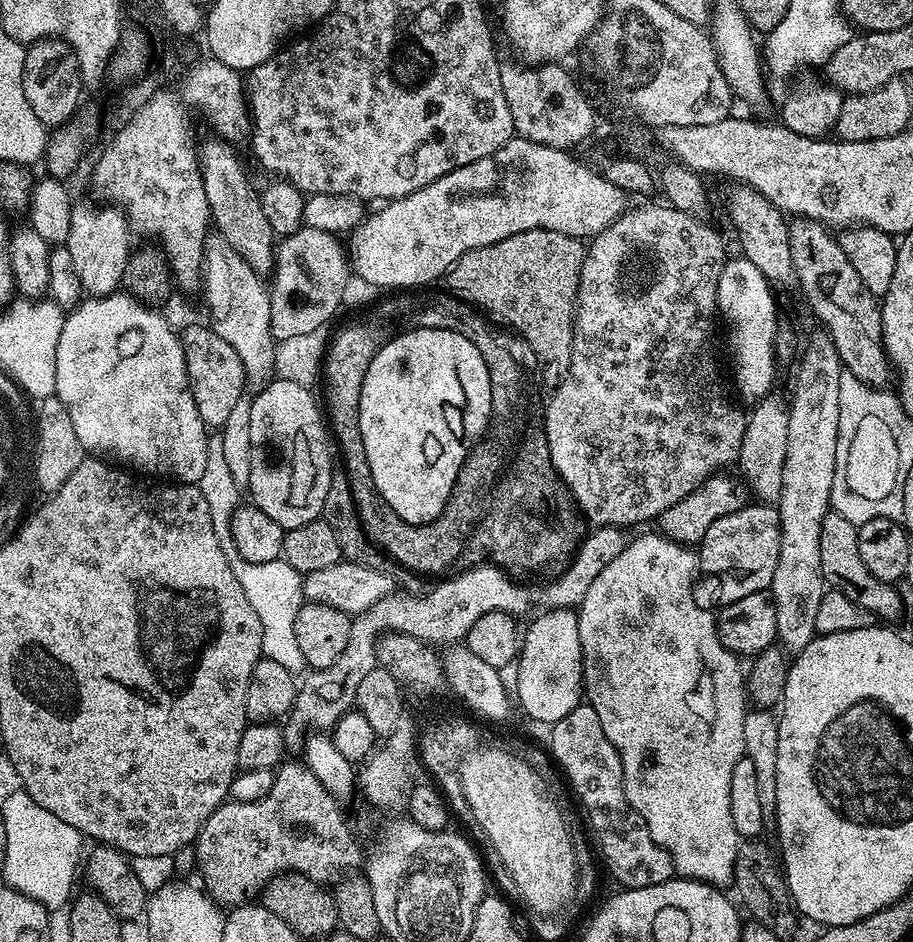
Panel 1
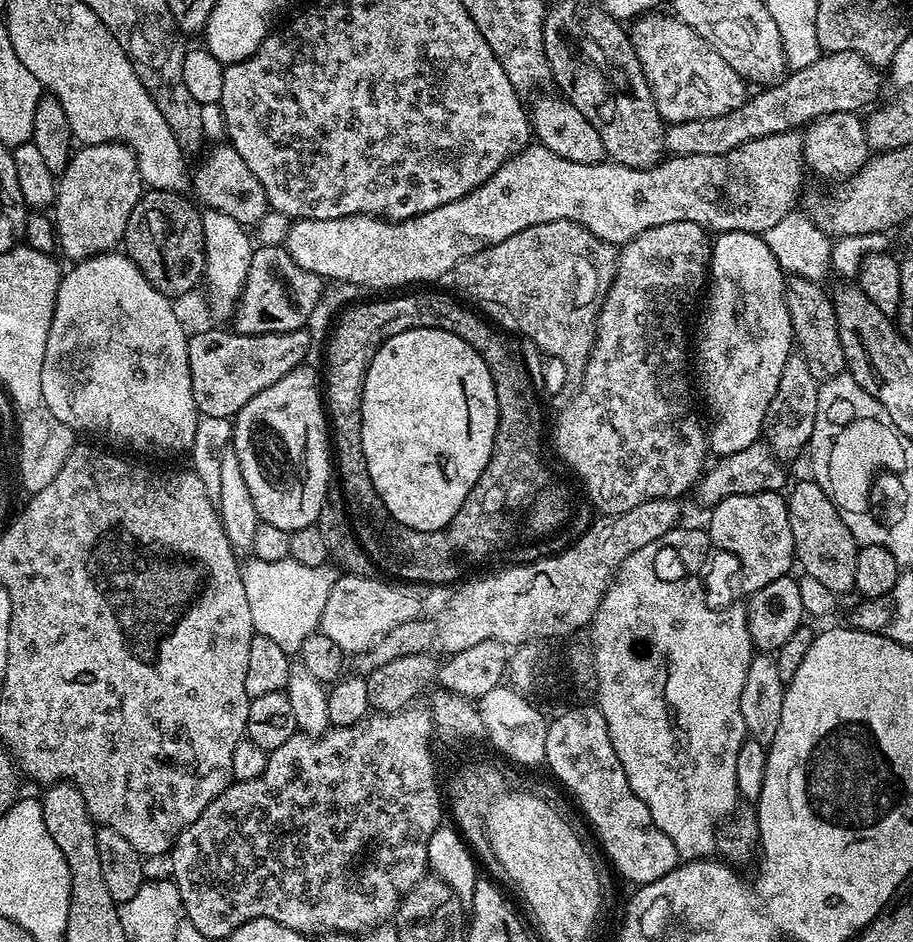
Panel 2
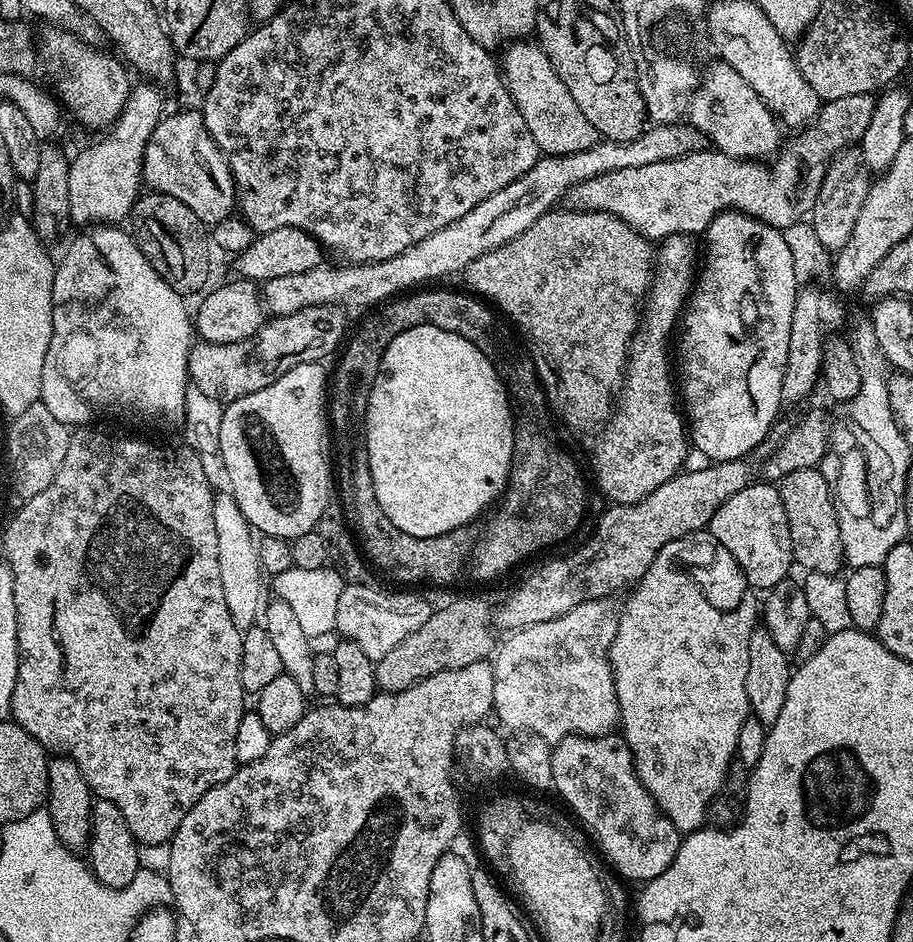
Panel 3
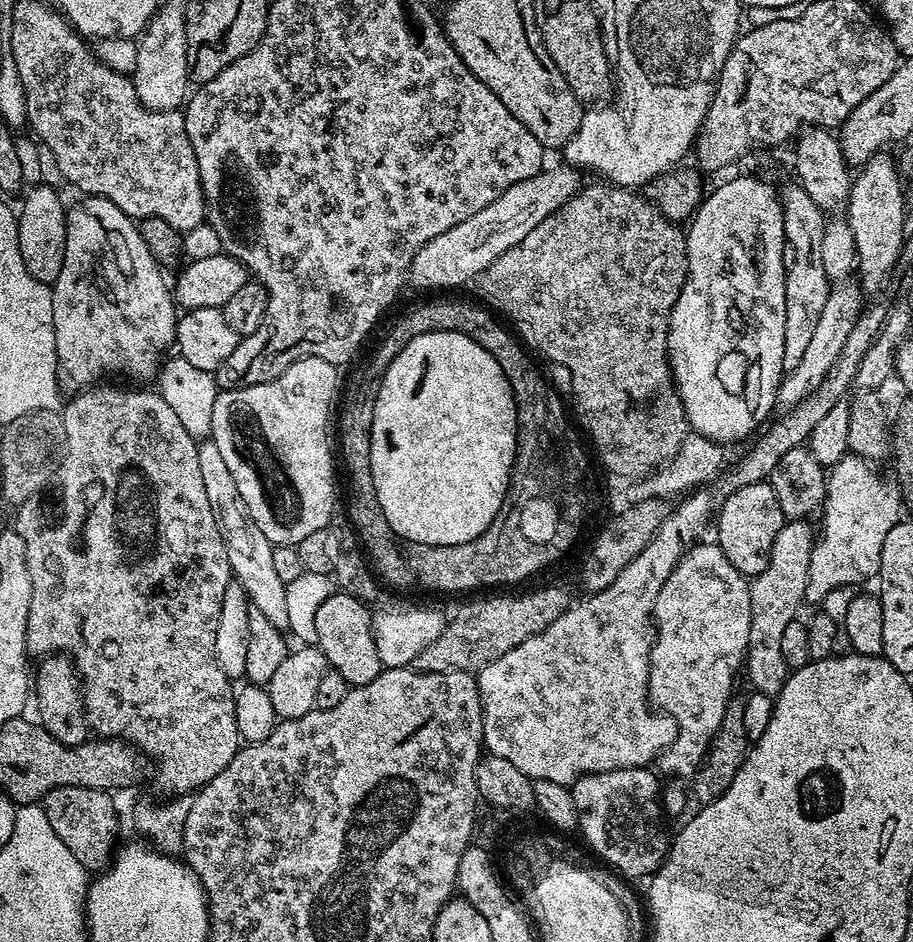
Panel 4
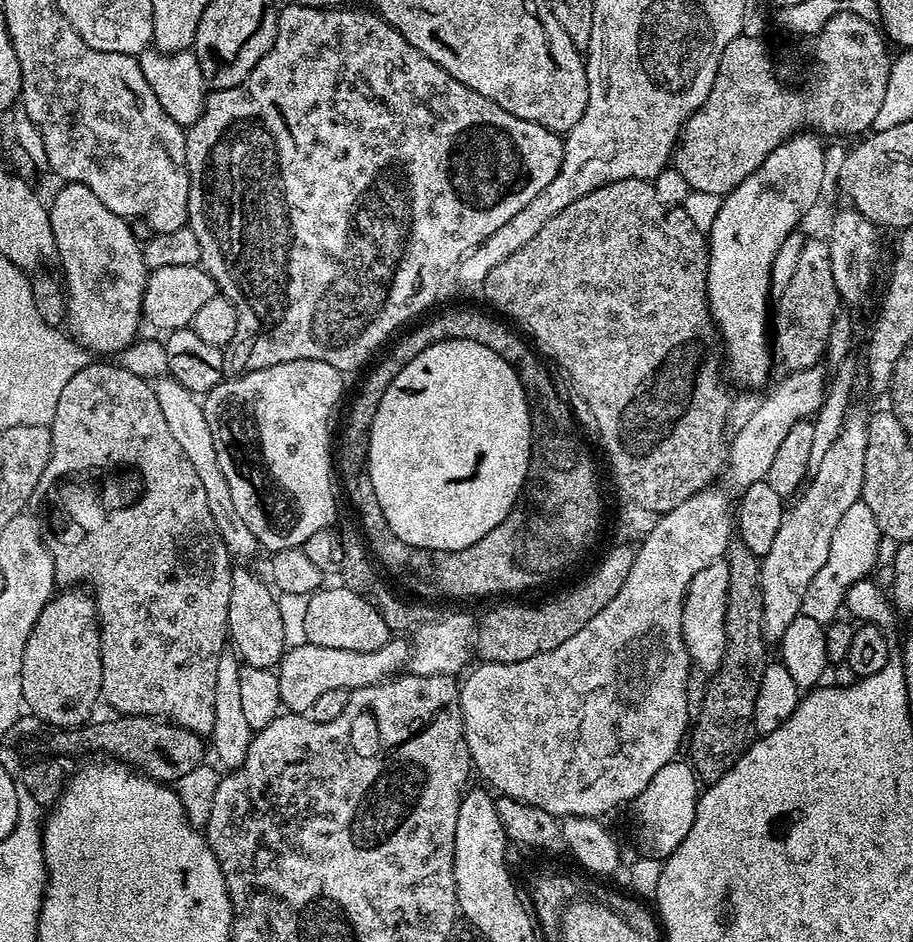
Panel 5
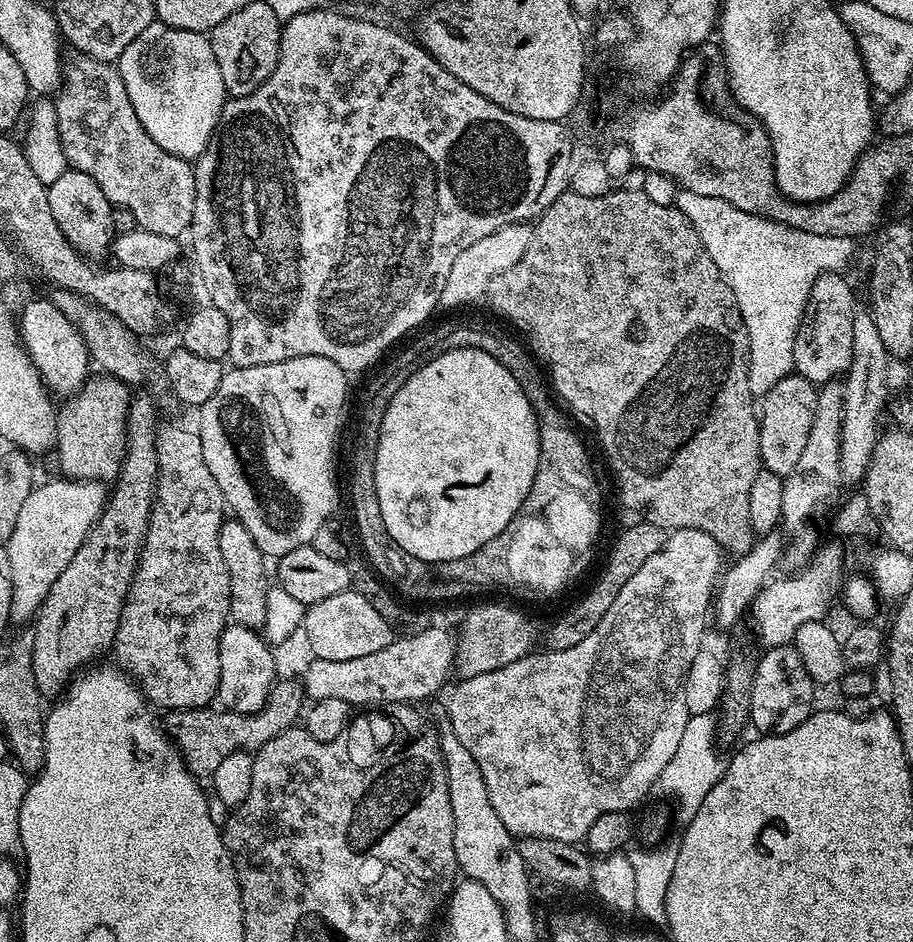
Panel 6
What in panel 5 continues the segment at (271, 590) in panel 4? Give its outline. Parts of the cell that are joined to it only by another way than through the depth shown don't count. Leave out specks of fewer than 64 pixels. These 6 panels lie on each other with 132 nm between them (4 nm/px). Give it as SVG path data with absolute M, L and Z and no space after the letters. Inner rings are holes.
M171 376L159 377L153 385L155 397L158 398L158 406L165 415L170 434L178 440L182 452L190 460L190 464L197 471L202 486L205 487L206 502L209 503L210 512L218 526L222 540L228 547L228 555L240 562L248 562L255 552L258 552L259 544L250 528L238 514L237 506L230 491L230 484L226 480L226 474L222 471L221 462L218 461L218 452L214 447L213 434L210 432L209 423L206 421L203 403L199 397L187 390L180 382Z

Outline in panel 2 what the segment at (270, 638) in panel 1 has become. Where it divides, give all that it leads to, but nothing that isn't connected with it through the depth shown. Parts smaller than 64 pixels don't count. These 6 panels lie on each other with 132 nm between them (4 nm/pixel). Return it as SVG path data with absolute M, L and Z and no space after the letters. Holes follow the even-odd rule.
M255 558L249 561L248 565L243 565L242 575L246 586L246 599L250 601L253 633L278 642L278 646L282 646L282 650L289 654L299 653L302 642L306 642L306 638L314 635L320 627L322 610L326 610L326 598L330 598L330 590L336 585L337 569L328 562L318 566L304 566L291 558L282 562L262 562Z

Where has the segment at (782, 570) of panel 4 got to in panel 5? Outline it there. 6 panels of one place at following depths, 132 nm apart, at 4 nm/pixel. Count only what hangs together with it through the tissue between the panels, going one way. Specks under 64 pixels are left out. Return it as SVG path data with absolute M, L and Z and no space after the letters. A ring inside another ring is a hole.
M853 411L841 428L841 433L834 441L834 446L823 457L818 474L807 481L806 487L799 493L796 505L789 507L782 518L782 526L778 526L778 535L768 553L760 562L760 589L762 590L762 634L769 645L779 645L782 634L786 634L786 626L801 615L802 598L806 598L806 590L810 590L810 582L814 582L814 574L822 570L826 563L826 554L830 554L830 538L834 538L834 529L838 527L838 518L850 510L861 499L864 490L864 467L866 466L866 438L868 437L868 416Z

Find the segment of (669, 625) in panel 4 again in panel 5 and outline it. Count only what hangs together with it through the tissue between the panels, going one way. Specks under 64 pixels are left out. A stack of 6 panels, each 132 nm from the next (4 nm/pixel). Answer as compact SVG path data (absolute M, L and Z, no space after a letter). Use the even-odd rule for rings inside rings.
M727 559L710 562L706 570L698 570L688 587L682 610L682 634L684 645L688 648L688 659L705 674L718 670L722 654L726 650L726 608L730 590L730 570Z

